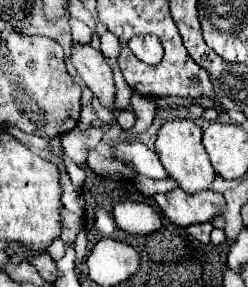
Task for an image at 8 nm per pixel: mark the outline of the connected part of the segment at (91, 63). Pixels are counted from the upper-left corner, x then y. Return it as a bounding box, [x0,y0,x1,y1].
[72,45,120,129]

